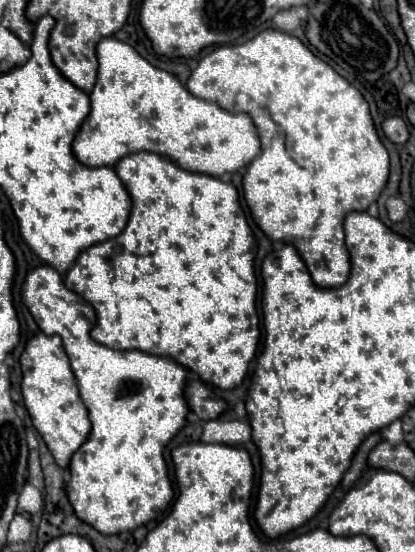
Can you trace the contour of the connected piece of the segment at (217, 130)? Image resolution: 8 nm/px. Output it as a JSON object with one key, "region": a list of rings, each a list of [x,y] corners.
{"region":[[[105,38],[97,46],[99,74],[91,96],[91,112],[83,122],[79,134],[73,140],[73,152],[85,166],[115,166],[121,158],[133,152],[161,152],[173,156],[181,168],[193,168],[193,172],[209,172],[209,176],[223,176],[245,168],[261,150],[259,134],[249,114],[231,114],[215,102],[193,96],[177,76],[155,68],[139,52],[117,38]]]}

